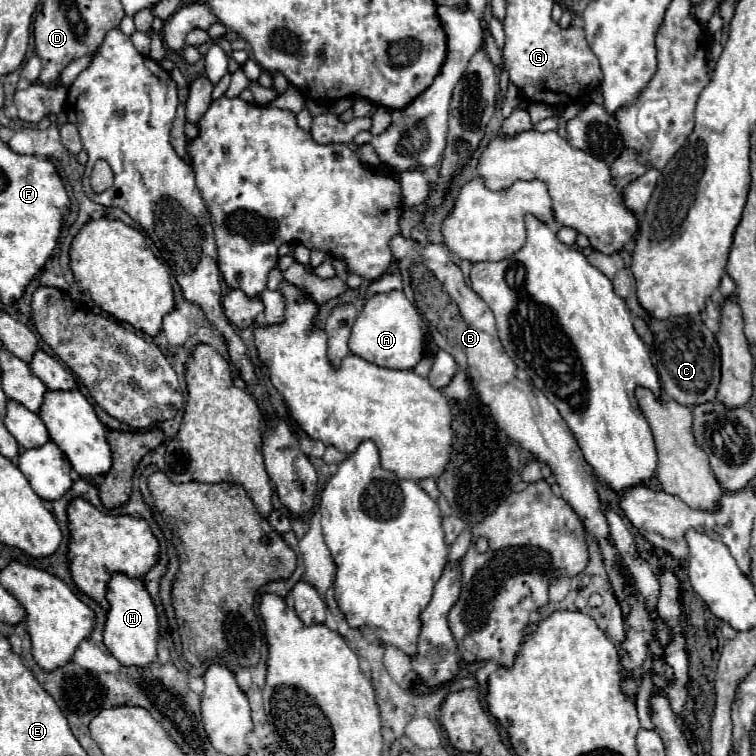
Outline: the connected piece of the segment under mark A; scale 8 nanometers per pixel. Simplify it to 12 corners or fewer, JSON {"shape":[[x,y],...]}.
{"shape":[[401,292],[375,294],[349,350],[383,368],[423,358],[421,318]]}

